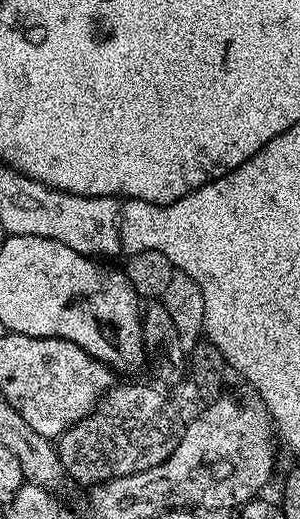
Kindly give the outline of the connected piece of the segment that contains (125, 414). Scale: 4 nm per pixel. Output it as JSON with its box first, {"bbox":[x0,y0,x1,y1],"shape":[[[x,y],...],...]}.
{"bbox":[57,383,179,485],"shape":[[[123,383],[120,387],[112,386],[87,418],[59,436],[57,450],[63,470],[70,478],[72,475],[79,483],[94,485],[161,465],[178,445],[179,436],[177,427],[175,431],[175,415],[157,388]]]}

